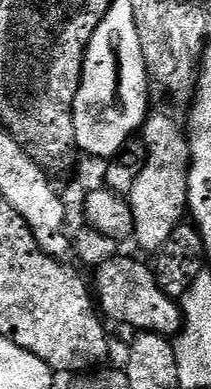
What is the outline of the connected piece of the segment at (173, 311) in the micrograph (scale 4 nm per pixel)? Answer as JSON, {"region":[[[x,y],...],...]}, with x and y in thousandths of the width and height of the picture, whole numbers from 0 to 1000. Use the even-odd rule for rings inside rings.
{"region":[[[540,658],[512,663],[502,674],[474,674],[445,697],[460,776],[483,805],[545,828],[588,828],[592,835],[626,838],[640,853],[844,861],[867,843],[867,802],[853,779],[763,746],[735,715],[730,692],[711,681],[697,686],[687,676],[654,674],[640,663],[573,661]]]}

